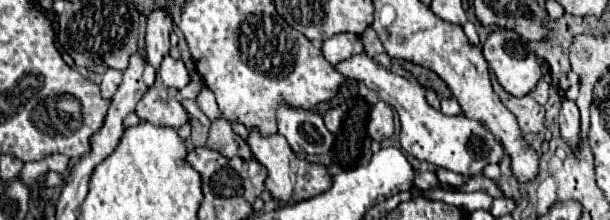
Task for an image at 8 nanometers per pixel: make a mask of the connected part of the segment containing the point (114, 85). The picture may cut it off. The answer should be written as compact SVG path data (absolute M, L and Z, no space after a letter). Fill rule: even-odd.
M109 68L103 74L103 80L101 80L101 96L103 98L111 98L117 92L121 80L123 80L123 72L121 70L115 70L115 68Z

